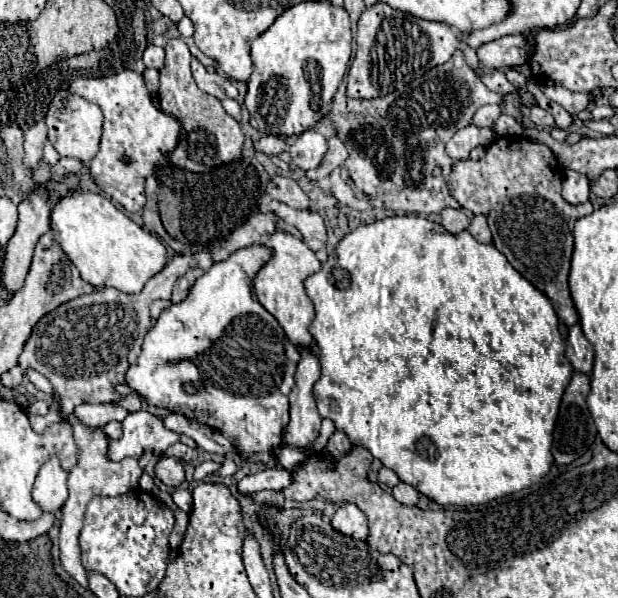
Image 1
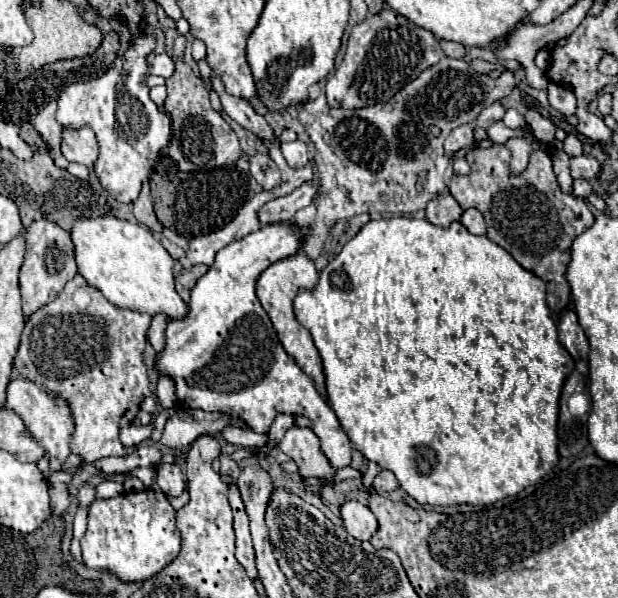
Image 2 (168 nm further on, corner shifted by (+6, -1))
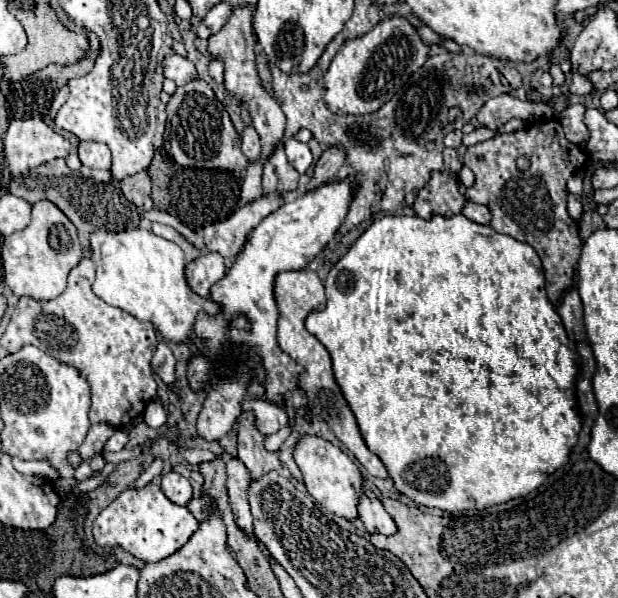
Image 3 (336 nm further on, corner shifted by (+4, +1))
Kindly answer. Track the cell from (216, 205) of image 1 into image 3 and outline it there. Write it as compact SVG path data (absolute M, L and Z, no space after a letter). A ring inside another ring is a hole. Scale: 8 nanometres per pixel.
M159 148L149 166L149 176L153 182L153 202L155 208L163 212L173 212L181 218L183 224L201 232L211 222L221 222L239 206L239 182L227 170L197 170L197 168L179 168L175 160ZM181 170L181 172L177 172ZM177 172L177 174L175 174ZM175 176L175 178L173 178Z

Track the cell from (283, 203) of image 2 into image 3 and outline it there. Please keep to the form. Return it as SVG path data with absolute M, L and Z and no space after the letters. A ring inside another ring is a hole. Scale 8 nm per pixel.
M327 148L327 150L321 154L321 158L317 160L317 164L315 164L315 168L313 168L313 176L311 176L305 192L311 192L311 190L327 184L329 178L341 168L343 160L345 160L345 154L343 154L339 148Z

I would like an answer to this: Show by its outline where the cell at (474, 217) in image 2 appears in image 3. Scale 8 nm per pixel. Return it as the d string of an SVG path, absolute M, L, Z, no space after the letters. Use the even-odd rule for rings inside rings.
M467 202L465 208L463 208L463 214L477 222L477 224L489 224L491 222L491 214L489 214L489 208L487 206L481 206L481 204L473 204L473 202Z

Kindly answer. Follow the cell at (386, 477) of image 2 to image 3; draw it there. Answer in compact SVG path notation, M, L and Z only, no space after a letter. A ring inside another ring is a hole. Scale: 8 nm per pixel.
M291 270L291 272L281 272L275 276L275 284L273 284L273 294L277 300L277 308L279 308L279 320L277 320L277 340L279 346L285 354L289 354L297 364L301 364L305 368L305 376L301 386L307 390L307 396L311 400L311 408L313 412L325 420L329 424L329 428L335 432L335 436L355 454L355 458L363 464L363 468L377 478L389 478L387 468L381 464L381 460L369 452L369 448L365 446L355 416L349 410L335 378L333 378L333 368L331 368L331 358L329 352L325 350L325 346L305 330L303 320L309 312L325 306L325 292L323 292L323 282L319 280L319 276L313 270Z

